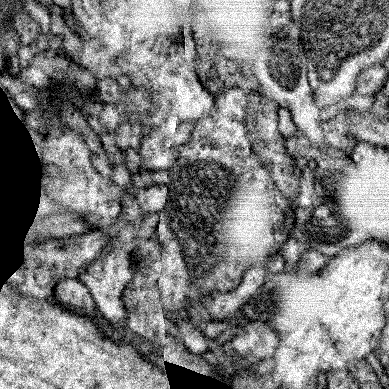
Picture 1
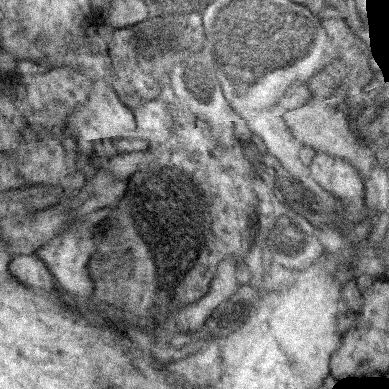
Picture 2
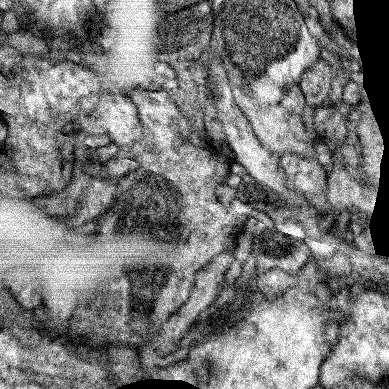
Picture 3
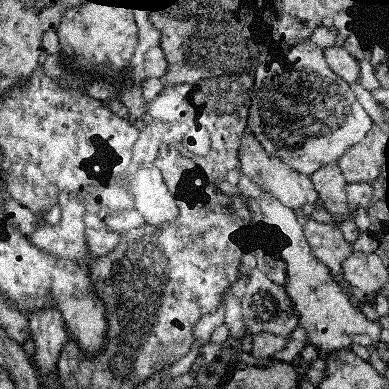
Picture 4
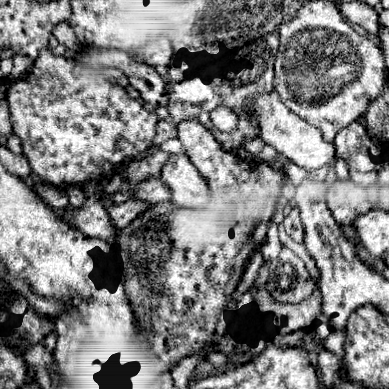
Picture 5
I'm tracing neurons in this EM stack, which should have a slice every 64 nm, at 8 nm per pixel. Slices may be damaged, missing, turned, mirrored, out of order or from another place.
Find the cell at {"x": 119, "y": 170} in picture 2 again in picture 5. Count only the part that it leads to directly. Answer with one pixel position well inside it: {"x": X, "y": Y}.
{"x": 151, "y": 190}

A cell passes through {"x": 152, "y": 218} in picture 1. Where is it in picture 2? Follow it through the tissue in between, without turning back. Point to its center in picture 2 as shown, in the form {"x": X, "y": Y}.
{"x": 97, "y": 217}

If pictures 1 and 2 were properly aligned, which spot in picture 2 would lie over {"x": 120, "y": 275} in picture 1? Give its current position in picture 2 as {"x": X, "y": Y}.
{"x": 82, "y": 247}

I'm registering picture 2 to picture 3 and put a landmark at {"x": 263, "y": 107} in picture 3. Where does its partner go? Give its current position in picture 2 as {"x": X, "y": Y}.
{"x": 258, "y": 106}

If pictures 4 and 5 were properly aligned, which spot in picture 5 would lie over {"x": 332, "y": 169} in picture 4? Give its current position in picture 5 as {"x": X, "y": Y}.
{"x": 356, "y": 126}

